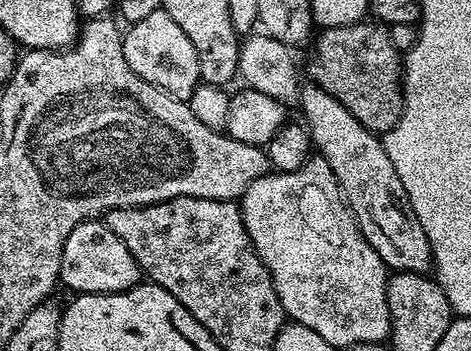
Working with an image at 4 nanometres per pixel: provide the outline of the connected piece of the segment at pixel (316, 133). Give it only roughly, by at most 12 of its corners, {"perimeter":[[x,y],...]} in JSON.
{"perimeter":[[317,85],[302,121],[389,270],[432,248],[383,140]]}

